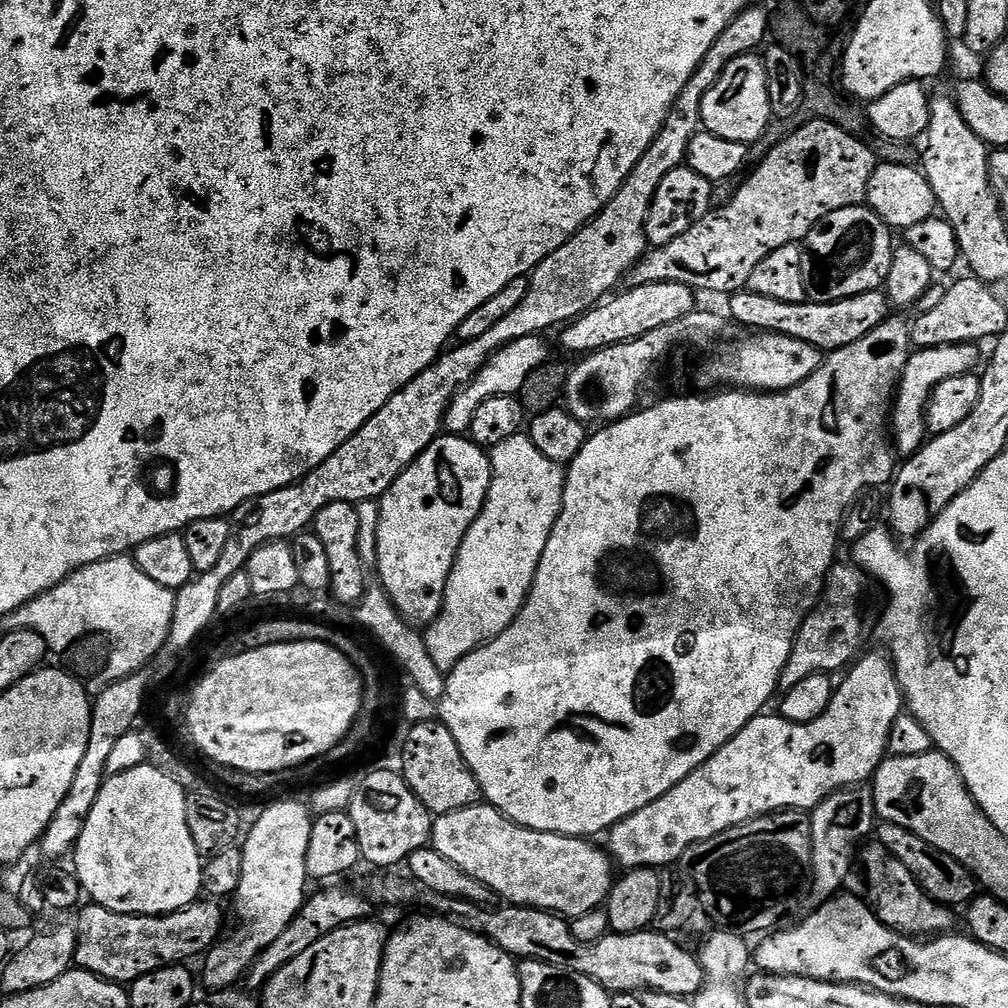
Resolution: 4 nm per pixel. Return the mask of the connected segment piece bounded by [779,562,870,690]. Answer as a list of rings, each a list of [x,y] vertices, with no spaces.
[[[837,562],[832,565],[828,577],[824,579],[824,591],[820,603],[812,609],[802,622],[802,626],[794,638],[790,658],[780,675],[779,687],[781,689],[787,690],[798,686],[798,682],[802,682],[811,676],[843,673],[861,655],[862,647],[860,648],[860,643],[864,640],[864,612],[860,607],[863,606],[864,595],[868,592],[868,580],[870,581],[869,573],[865,572],[855,562],[849,562],[849,564]]]

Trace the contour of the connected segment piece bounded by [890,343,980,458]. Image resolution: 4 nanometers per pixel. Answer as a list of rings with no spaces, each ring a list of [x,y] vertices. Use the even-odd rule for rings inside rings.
[[[975,343],[942,345],[937,348],[921,348],[913,351],[908,357],[906,366],[900,375],[900,383],[896,385],[896,394],[890,413],[890,436],[894,448],[901,457],[907,458],[917,452],[930,433],[926,427],[928,400],[938,382],[946,382],[946,378],[954,378],[958,374],[973,371],[980,360],[980,352]]]

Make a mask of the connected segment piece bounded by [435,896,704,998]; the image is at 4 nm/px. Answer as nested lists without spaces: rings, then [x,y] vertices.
[[[445,896],[439,897],[435,903],[435,911],[440,916],[451,920],[453,924],[462,925],[474,934],[485,936],[514,958],[521,961],[541,960],[559,971],[582,974],[598,982],[610,994],[647,990],[667,996],[692,998],[704,984],[703,966],[699,959],[693,953],[691,956],[676,938],[666,932],[612,932],[598,942],[578,942],[572,933],[571,923],[555,912],[515,906],[482,910],[479,904],[451,900]]]

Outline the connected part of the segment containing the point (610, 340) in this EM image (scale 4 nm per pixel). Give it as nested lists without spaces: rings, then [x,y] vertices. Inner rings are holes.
[[[654,282],[637,288],[629,287],[628,292],[624,291],[620,290],[609,295],[595,308],[571,321],[559,333],[561,346],[568,352],[591,354],[602,348],[642,338],[650,334],[650,330],[658,330],[658,326],[670,326],[686,318],[691,312],[697,311],[698,308],[697,293],[694,289],[678,282]]]

